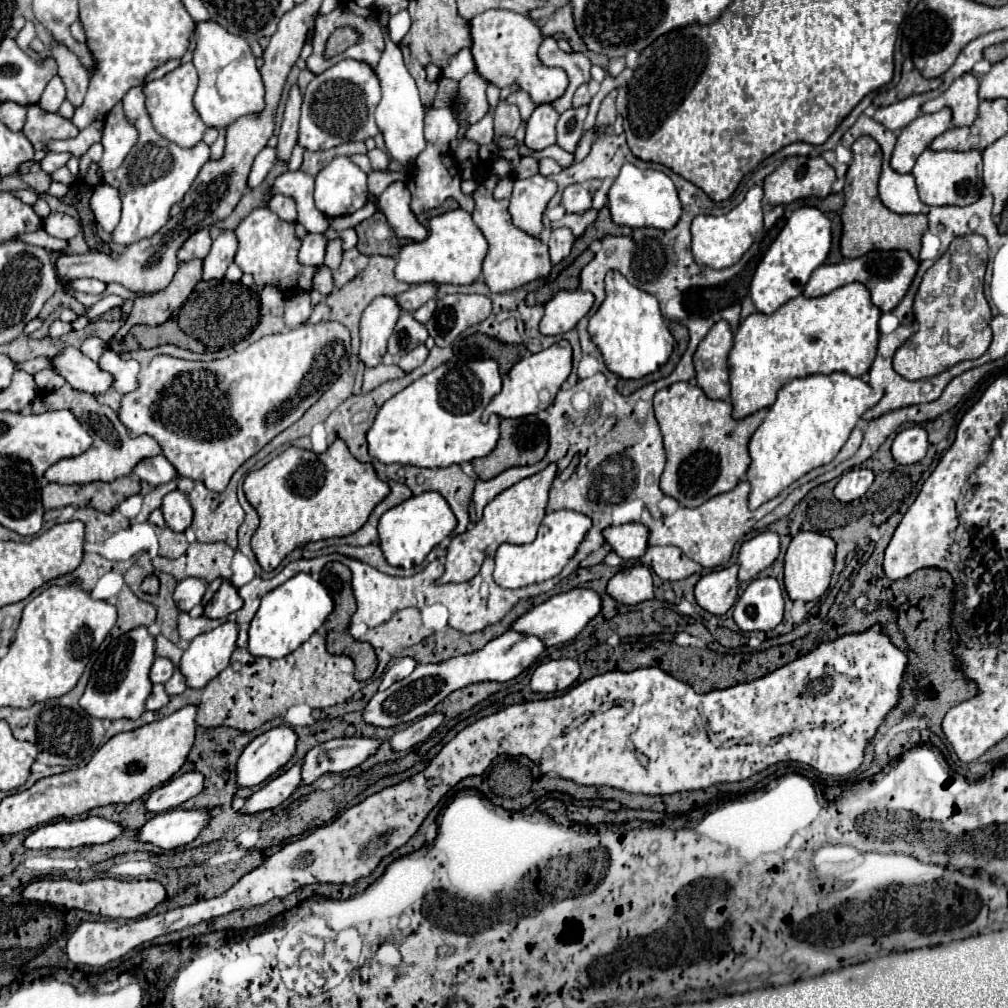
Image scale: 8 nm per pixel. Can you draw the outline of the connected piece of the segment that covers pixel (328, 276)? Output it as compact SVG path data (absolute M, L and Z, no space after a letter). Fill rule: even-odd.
M320 265L316 275L314 275L314 289L322 293L322 297L328 297L334 289L334 283L332 283L332 273L326 265Z

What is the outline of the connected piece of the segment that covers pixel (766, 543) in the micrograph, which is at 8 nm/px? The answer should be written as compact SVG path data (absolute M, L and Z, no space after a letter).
M772 531L758 533L754 539L744 541L738 553L740 581L752 581L760 571L770 567L780 553L780 539Z

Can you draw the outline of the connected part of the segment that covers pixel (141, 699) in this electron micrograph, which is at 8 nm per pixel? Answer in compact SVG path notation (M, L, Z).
M138 627L128 635L114 639L104 651L104 657L96 661L96 667L92 667L88 687L80 699L82 709L92 717L108 721L138 719L144 713L146 697L152 691L152 681L148 673L154 657L154 637L150 637L146 627Z

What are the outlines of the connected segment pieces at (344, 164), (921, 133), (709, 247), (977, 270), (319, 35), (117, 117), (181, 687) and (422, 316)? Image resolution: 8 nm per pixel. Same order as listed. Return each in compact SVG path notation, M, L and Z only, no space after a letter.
M334 157L330 165L326 165L316 175L316 191L314 191L316 207L326 217L342 217L362 209L368 201L368 187L366 187L366 173L350 161L350 157Z
M942 109L932 115L920 115L906 125L898 137L892 153L892 169L898 173L910 173L918 155L930 147L930 143L952 127L952 111Z
M752 187L746 193L746 199L726 215L698 215L692 221L692 253L698 265L712 269L726 269L740 261L740 257L750 249L756 235L764 227L762 209L763 188Z
M982 235L956 237L948 251L926 271L914 299L914 335L896 351L894 369L910 379L938 375L952 365L978 359L992 341L990 305L984 297L988 245Z
M344 1L344 3L340 3L332 13L320 15L320 17L316 19L314 35L312 35L314 51L312 51L312 55L306 59L306 67L308 67L312 73L318 75L318 73L330 69L330 67L338 61L338 59L324 59L326 41L328 41L328 37L330 37L338 27L352 27L352 29L360 35L360 41L358 41L356 45L352 45L352 59L364 61L364 63L368 63L370 67L376 67L376 65L378 65L378 59L380 59L380 55L382 55L382 49L384 49L384 45L382 45L382 31L380 31L380 27L378 27L378 13L376 13L376 9L374 9L374 13L372 13L370 9L362 9L362 7L358 7L354 1Z
M118 103L104 119L104 131L102 131L102 147L104 155L100 161L100 167L104 171L114 171L122 165L124 157L130 153L138 139L136 129L126 121L122 103Z
M176 671L176 673L170 677L170 681L166 681L164 687L166 687L166 693L168 693L170 697L174 697L174 695L180 695L180 693L186 691L186 681L184 681L182 673Z
M430 299L430 301L428 301L428 303L424 303L420 309L416 309L412 315L414 315L414 319L416 319L416 321L426 323L426 321L432 317L434 309L436 309L436 301L434 301L434 299Z

